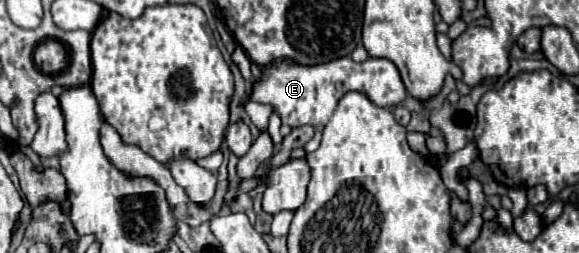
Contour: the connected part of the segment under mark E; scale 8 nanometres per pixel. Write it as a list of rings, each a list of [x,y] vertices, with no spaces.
[[[339,57],[335,61],[313,67],[303,67],[287,61],[265,69],[261,79],[253,83],[253,99],[259,103],[271,103],[273,109],[279,113],[281,121],[291,127],[299,125],[323,127],[335,111],[335,95],[339,101],[347,91],[367,93],[367,97],[379,107],[395,107],[403,103],[407,97],[407,89],[401,81],[395,63],[379,57],[369,57],[363,63],[355,63],[351,57]]]

